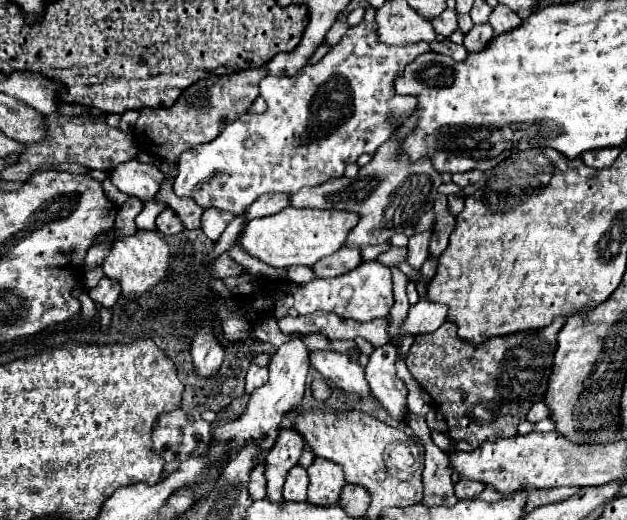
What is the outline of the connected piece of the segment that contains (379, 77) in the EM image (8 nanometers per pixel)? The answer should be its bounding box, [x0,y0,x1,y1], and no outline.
[174,21,432,215]

